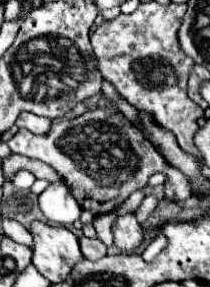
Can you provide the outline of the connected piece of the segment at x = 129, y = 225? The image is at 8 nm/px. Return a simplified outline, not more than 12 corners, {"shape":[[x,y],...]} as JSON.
{"shape":[[133,214],[119,216],[111,226],[113,242],[131,252],[143,238]]}

